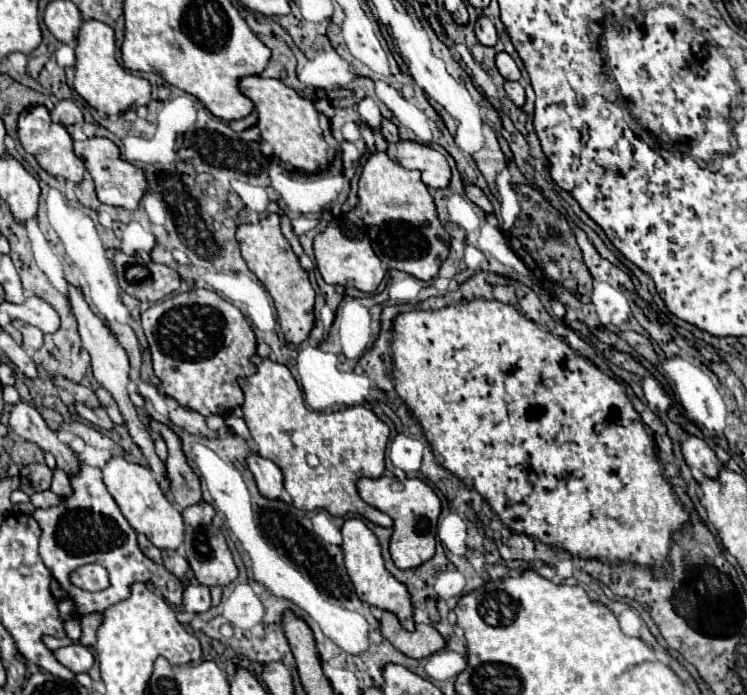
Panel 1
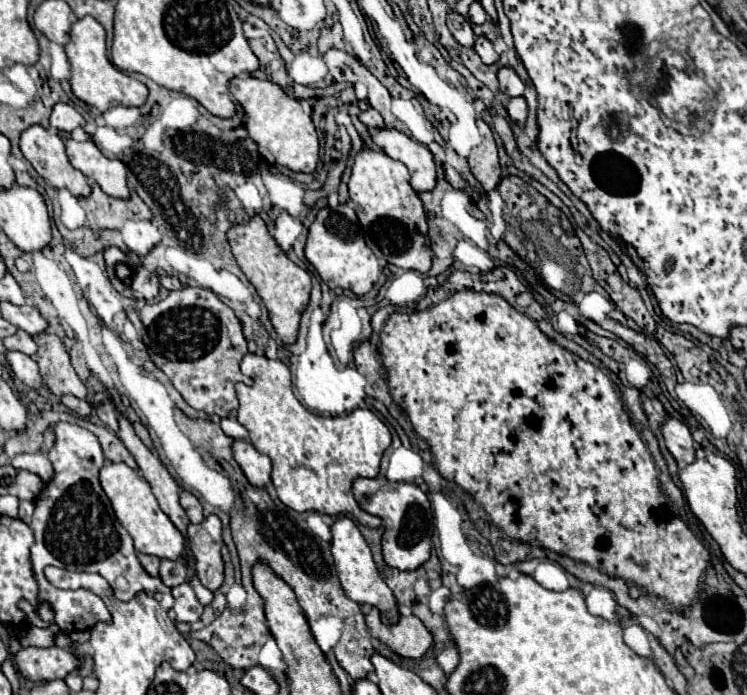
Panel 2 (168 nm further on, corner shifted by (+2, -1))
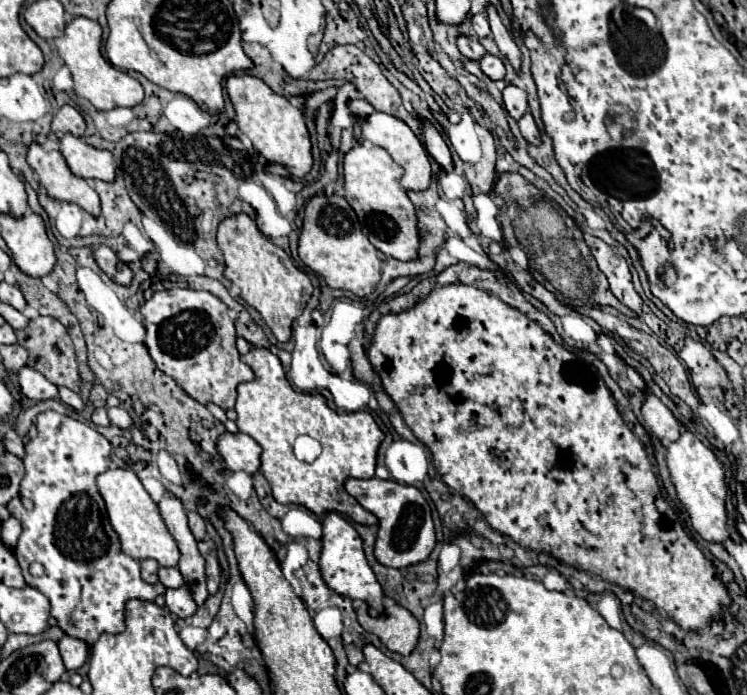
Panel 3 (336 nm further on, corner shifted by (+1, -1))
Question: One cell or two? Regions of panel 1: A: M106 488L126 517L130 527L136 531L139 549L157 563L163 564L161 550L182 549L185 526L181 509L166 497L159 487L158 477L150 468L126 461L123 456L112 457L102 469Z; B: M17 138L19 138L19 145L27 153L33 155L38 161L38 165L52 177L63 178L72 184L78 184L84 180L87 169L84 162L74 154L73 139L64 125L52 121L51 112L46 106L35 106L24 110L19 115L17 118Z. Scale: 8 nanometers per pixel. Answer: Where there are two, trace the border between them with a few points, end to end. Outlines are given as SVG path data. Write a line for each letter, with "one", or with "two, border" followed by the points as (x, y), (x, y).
A: two, border (137, 534), (143, 534), (160, 550)
B: one

